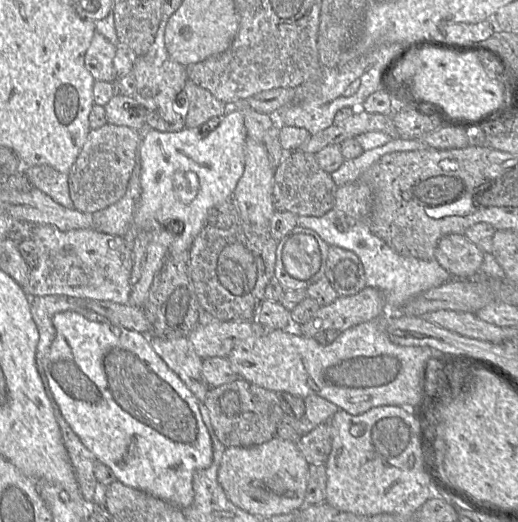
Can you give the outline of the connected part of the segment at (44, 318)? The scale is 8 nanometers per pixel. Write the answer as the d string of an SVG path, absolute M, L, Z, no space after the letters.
M50 295L30 297L30 311L39 333L36 353L37 368L39 362L43 363L55 339L56 330L52 320L56 313L75 311L91 321L107 322L105 317L83 307L81 302L76 301L75 298L66 296Z

